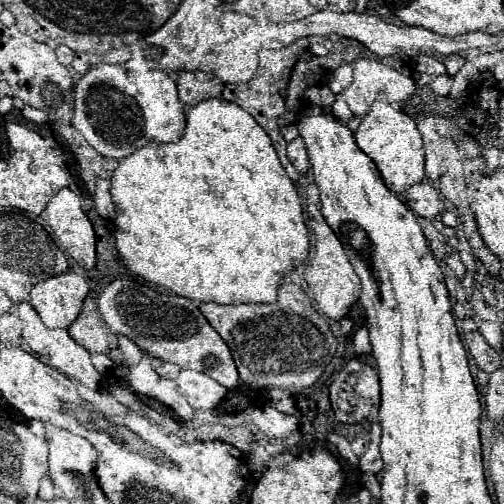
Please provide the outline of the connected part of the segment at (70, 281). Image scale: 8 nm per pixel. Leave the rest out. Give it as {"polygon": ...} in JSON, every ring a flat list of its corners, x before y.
{"polygon":[[70,270,38,282,28,302,40,314,46,328,68,328,76,320,86,292,86,280]]}

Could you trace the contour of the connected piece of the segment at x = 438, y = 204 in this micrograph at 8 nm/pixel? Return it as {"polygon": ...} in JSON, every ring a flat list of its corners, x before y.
{"polygon":[[420,182,406,192,406,204,422,218,438,218,448,206,438,190,426,182]]}

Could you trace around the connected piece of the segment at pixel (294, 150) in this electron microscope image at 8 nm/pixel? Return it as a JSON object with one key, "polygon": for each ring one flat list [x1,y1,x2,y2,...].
{"polygon":[[298,136,294,138,290,144,288,144,288,160,290,164,300,172,304,174,308,168,310,168,310,160,308,160,308,154,306,154,306,146,304,146,304,140]]}

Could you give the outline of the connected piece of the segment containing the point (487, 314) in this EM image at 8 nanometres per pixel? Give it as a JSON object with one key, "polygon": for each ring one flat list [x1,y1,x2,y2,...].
{"polygon":[[480,290,472,292,472,312,478,320,496,320,496,306,490,306,482,300]]}

